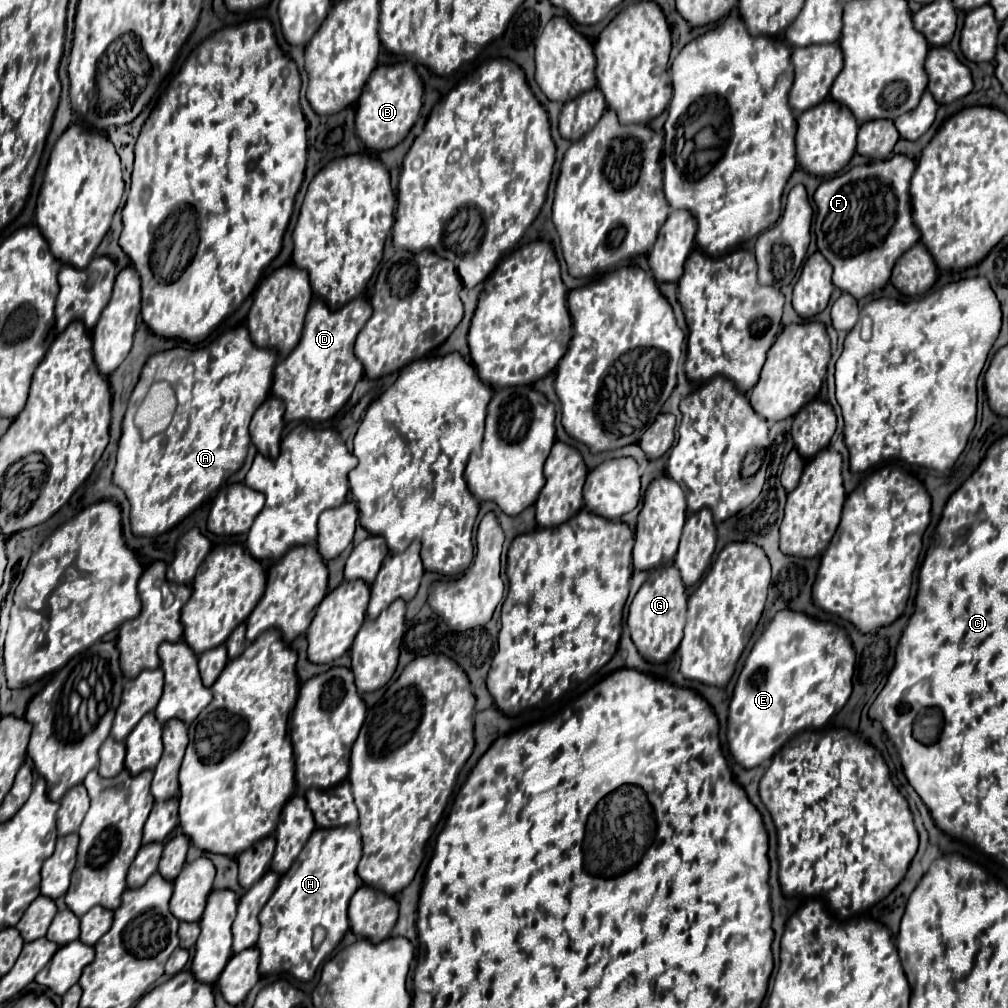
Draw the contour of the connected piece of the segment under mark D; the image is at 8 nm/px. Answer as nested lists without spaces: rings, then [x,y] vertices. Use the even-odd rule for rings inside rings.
[[[363,296],[335,311],[330,310],[323,300],[315,300],[311,304],[305,316],[305,328],[299,344],[275,366],[273,372],[273,394],[285,402],[286,422],[325,422],[343,408],[355,384],[363,376],[363,366],[357,360],[353,346],[359,330],[365,326],[371,314],[373,308]]]

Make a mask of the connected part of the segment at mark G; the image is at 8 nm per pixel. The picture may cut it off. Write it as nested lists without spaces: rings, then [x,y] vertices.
[[[675,566],[653,568],[645,584],[639,588],[635,600],[631,602],[627,618],[631,640],[647,662],[665,662],[677,650],[683,638],[685,610],[687,610],[687,592],[677,568]]]

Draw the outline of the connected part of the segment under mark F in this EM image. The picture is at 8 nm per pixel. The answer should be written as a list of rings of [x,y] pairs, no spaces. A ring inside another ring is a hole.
[[[895,154],[889,160],[873,160],[863,166],[853,166],[849,172],[825,180],[815,190],[813,200],[817,204],[817,220],[815,220],[817,248],[833,266],[833,284],[843,292],[849,292],[857,300],[865,298],[877,288],[883,288],[889,282],[897,258],[919,242],[917,226],[911,220],[909,182],[913,172],[915,172],[915,162],[903,154]]]

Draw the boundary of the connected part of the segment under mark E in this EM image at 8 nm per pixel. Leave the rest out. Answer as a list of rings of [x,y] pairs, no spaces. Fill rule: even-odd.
[[[789,608],[777,612],[749,652],[729,704],[727,742],[735,762],[743,768],[755,768],[769,760],[795,732],[805,728],[821,728],[849,700],[853,690],[853,672],[855,650],[849,636],[841,632],[839,626],[819,622],[803,612],[789,612]]]

